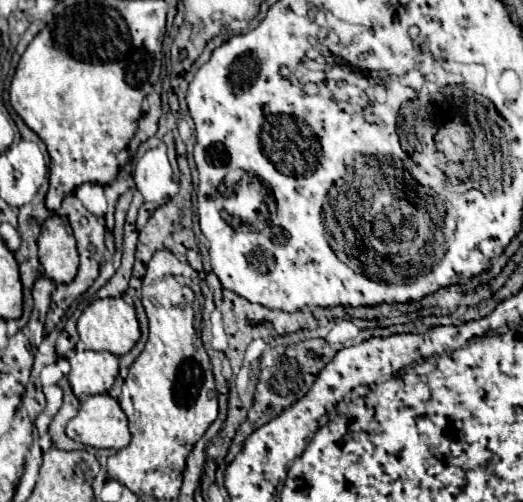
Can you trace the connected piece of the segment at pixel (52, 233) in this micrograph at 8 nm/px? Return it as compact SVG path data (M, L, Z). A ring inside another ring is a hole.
M55 214L45 220L37 244L43 276L53 280L55 284L69 284L77 276L79 254L65 216Z

